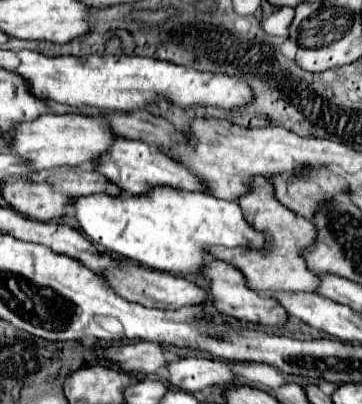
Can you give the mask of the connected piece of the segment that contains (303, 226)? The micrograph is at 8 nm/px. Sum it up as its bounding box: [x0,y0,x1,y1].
[211,181,319,293]

